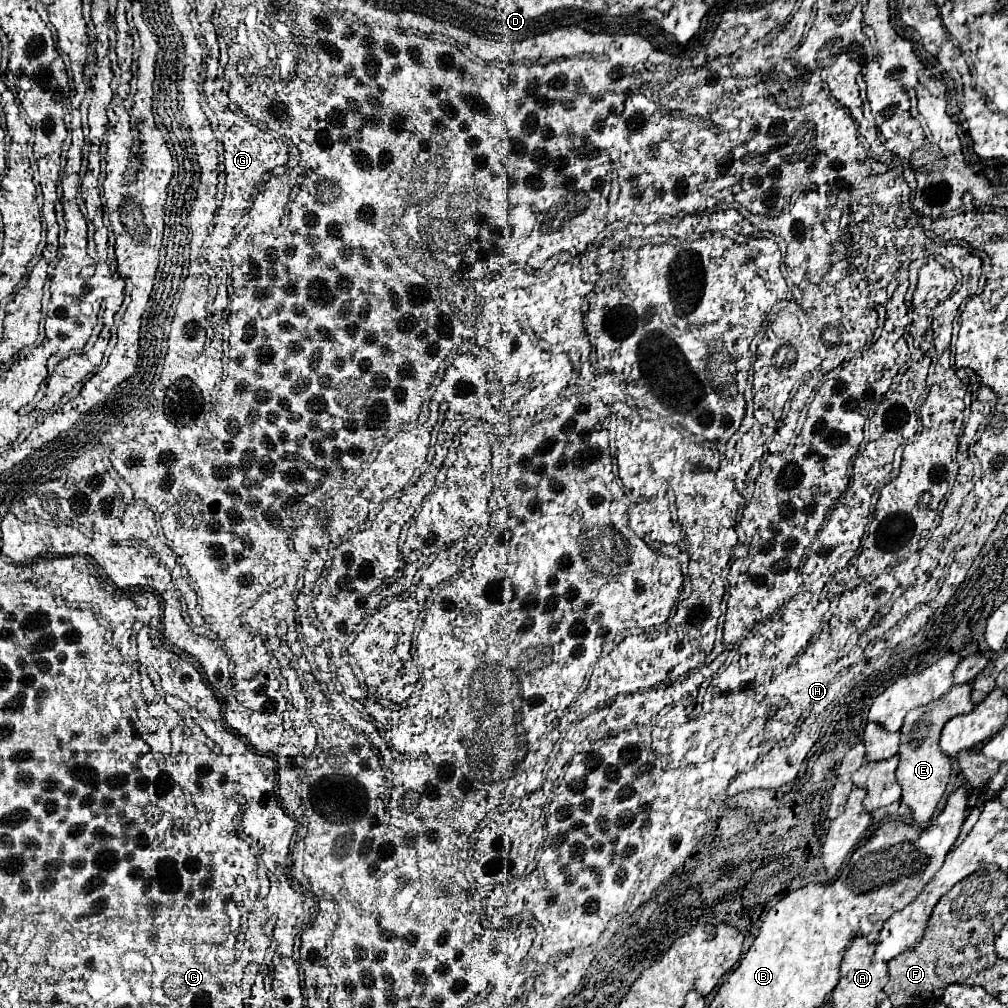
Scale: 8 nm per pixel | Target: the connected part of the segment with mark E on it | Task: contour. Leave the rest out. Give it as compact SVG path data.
M957 684L953 686L943 698L937 698L935 702L929 702L927 706L915 708L905 716L905 724L901 728L901 746L899 746L899 768L897 768L897 780L903 786L903 802L913 810L913 818L917 826L927 826L933 818L939 800L945 794L949 776L951 776L951 762L949 756L943 754L939 748L939 736L947 720L951 720L957 714L971 712L975 704L971 702L971 684Z

